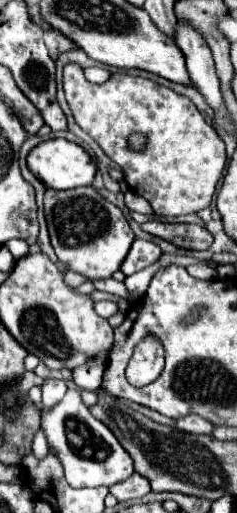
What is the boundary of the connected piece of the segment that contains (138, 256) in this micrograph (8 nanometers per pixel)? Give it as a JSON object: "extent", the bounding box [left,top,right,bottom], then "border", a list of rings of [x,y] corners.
{"extent":[121,240,161,276],"border":[[[135,240],[131,244],[131,250],[129,254],[125,256],[125,262],[121,264],[121,272],[125,276],[131,276],[143,268],[147,268],[149,264],[157,262],[161,256],[161,250],[153,244],[153,242],[145,242],[145,240]]]}

